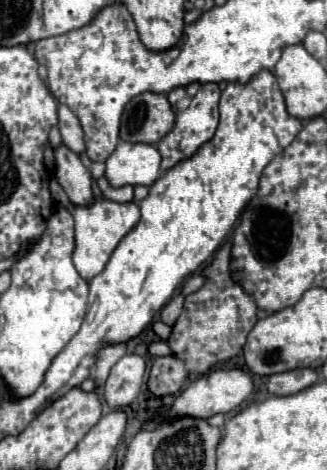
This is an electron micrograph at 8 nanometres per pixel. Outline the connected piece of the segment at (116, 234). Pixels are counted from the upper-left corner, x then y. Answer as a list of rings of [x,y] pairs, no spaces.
[[[55,178],[50,180],[49,189],[51,196],[58,206],[67,208],[73,218],[75,218],[75,250],[73,250],[73,264],[77,268],[77,272],[81,274],[83,280],[91,280],[97,274],[103,272],[103,268],[107,266],[107,260],[111,258],[113,250],[117,248],[117,244],[137,226],[139,222],[139,208],[135,202],[127,202],[127,204],[117,204],[111,200],[95,200],[89,208],[83,206],[73,206],[59,182]]]

